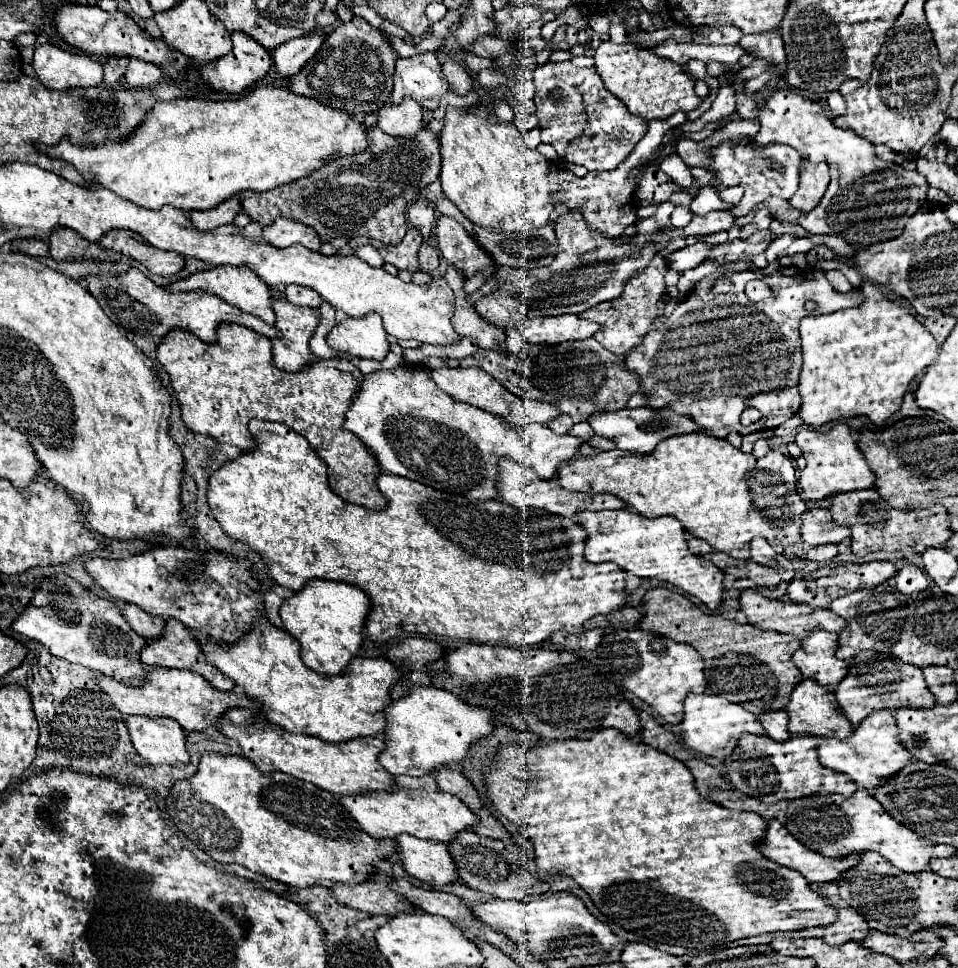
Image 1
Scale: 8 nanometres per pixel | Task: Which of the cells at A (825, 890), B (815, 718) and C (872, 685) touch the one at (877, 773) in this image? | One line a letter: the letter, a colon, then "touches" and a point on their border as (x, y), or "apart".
A: apart
B: touches (837, 737)
C: touches (871, 712)

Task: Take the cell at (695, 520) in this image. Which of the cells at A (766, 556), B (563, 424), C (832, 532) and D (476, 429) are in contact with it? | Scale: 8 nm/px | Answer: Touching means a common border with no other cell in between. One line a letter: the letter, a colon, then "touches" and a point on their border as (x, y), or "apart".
A: touches (768, 542)
B: apart
C: touches (800, 523)
D: touches (563, 464)

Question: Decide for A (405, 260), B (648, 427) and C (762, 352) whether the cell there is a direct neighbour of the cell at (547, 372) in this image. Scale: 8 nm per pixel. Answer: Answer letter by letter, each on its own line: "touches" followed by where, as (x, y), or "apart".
A: apart
B: touches (605, 412)
C: touches (632, 372)

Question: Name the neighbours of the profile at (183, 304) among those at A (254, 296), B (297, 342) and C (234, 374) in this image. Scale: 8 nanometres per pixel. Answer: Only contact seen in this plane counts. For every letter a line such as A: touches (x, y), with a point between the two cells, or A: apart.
A: touches (223, 301)
B: touches (277, 331)
C: touches (215, 331)

